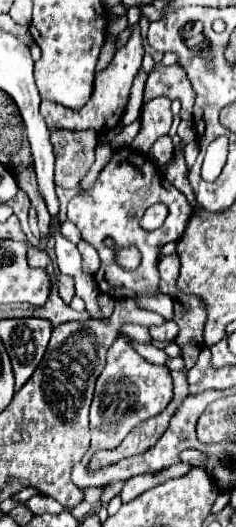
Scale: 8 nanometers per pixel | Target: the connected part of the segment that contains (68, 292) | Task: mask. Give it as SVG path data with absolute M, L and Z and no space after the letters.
M61 275L59 277L59 295L61 299L65 299L65 303L69 303L75 295L74 280L67 275Z

